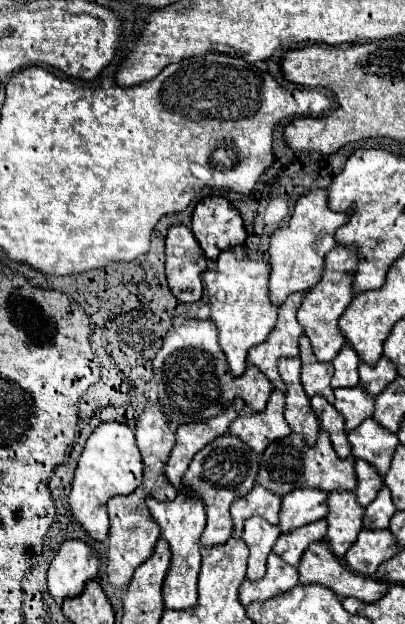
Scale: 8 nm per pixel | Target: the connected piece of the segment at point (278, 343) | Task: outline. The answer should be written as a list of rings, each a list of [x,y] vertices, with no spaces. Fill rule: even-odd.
[[[291,294],[281,306],[279,306],[279,316],[277,324],[267,336],[267,340],[259,346],[253,346],[247,354],[249,366],[259,368],[261,374],[265,374],[273,388],[279,388],[285,392],[285,384],[277,372],[277,362],[283,356],[297,356],[299,354],[299,336],[303,334],[303,328],[299,326],[295,312],[303,300],[303,294]]]

